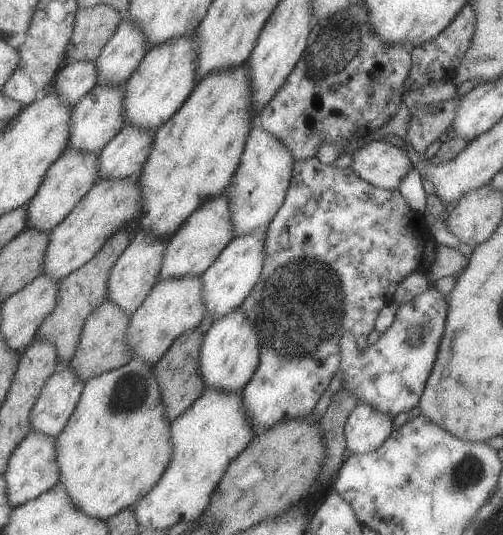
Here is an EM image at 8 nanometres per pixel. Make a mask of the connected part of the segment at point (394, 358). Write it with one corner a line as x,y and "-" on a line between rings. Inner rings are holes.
432,283
412,301
399,306
392,325
384,333
381,333
376,344
368,345
364,351
358,347
353,333
345,333
340,338
340,370
344,376
341,388
352,390
359,403
367,403
382,413
389,413
393,418
399,412
405,412
418,406
419,398
421,398
439,352
447,315
448,298
445,298
440,293
438,286

